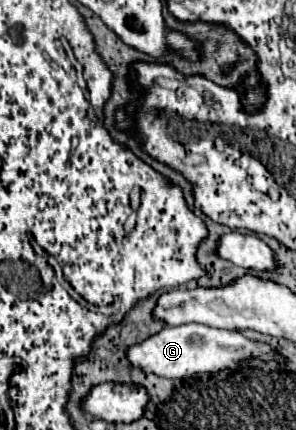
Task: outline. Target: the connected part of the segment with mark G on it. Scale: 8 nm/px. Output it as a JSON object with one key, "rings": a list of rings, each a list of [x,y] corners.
{"rings":[[[188,323],[178,327],[164,327],[160,333],[150,335],[148,339],[130,345],[126,349],[126,359],[132,367],[142,369],[144,373],[154,373],[158,377],[192,377],[196,373],[214,373],[222,369],[234,369],[242,359],[250,357],[262,357],[262,359],[274,359],[276,353],[266,343],[254,343],[248,341],[240,331],[228,331],[228,329],[214,329],[208,325]]]}

